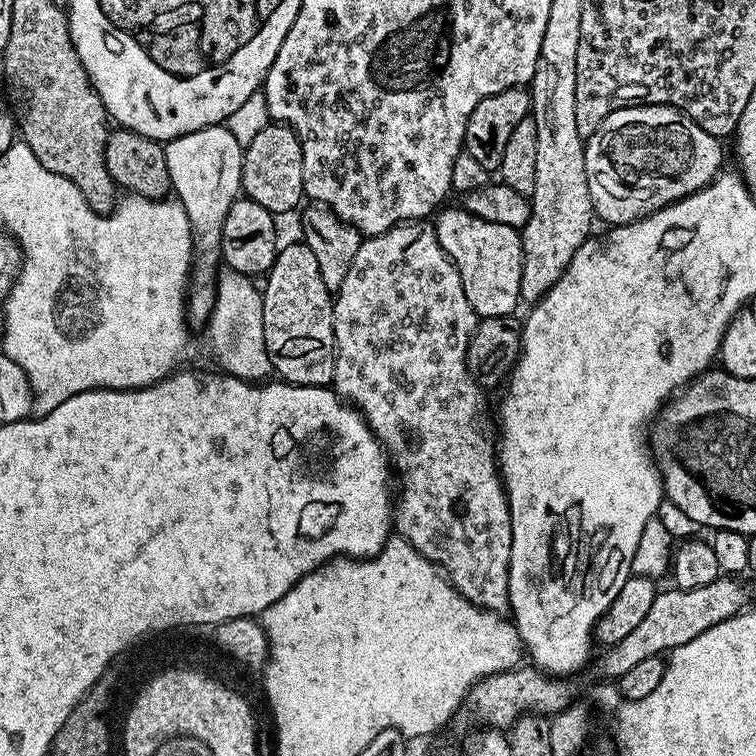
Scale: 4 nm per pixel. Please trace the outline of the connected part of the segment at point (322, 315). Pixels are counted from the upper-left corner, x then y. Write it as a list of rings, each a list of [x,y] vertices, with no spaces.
[[[303,242],[288,244],[279,249],[272,268],[266,273],[262,284],[264,309],[264,345],[268,358],[272,361],[272,372],[281,381],[289,384],[301,384],[311,388],[322,388],[332,384],[334,366],[336,365],[336,339],[334,338],[334,322],[332,321],[333,293],[326,290],[322,283],[322,273],[318,270],[318,262],[310,251],[310,246]]]

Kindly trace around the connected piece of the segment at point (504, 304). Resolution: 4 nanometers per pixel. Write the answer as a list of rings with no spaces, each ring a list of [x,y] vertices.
[[[462,206],[447,208],[443,209],[444,213],[441,211],[435,217],[436,237],[462,278],[466,302],[470,302],[470,306],[480,318],[513,315],[517,311],[516,304],[521,303],[520,287],[524,257],[521,233],[498,222],[486,222],[470,214]]]

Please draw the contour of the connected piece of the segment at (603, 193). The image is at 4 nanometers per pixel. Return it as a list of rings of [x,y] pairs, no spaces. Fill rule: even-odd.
[[[666,104],[619,108],[597,126],[584,145],[593,210],[609,225],[641,220],[676,200],[707,188],[722,171],[724,148],[690,117]]]

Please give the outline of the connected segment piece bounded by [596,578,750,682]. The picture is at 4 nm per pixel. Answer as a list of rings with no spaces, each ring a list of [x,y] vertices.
[[[721,578],[710,582],[710,586],[698,586],[694,590],[672,586],[669,592],[657,591],[654,603],[650,605],[650,611],[646,613],[646,618],[642,618],[641,624],[632,633],[626,634],[622,642],[603,649],[604,657],[596,668],[597,674],[605,676],[608,682],[619,681],[626,670],[631,670],[645,658],[664,656],[672,649],[690,642],[690,638],[698,638],[698,634],[710,630],[710,626],[745,611],[750,604],[748,592],[744,588],[736,588],[732,580],[735,579]]]

